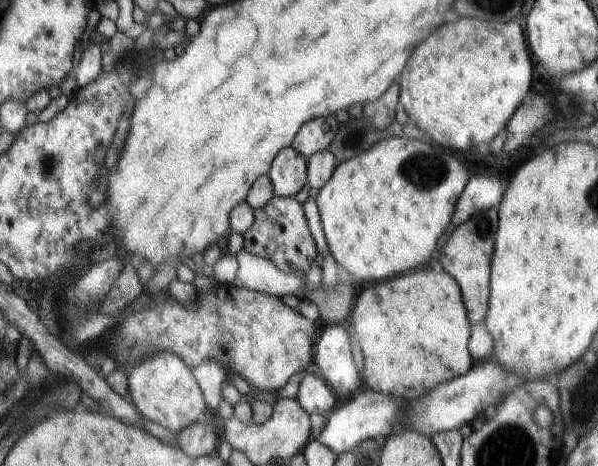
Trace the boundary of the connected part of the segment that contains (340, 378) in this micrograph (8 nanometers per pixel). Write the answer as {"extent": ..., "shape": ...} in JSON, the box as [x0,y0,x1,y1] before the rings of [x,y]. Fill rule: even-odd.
{"extent":[316,322,363,398],"shape":[[[333,322],[323,332],[317,343],[316,371],[324,376],[337,394],[352,398],[363,384],[359,366],[353,358],[348,324]]]}

